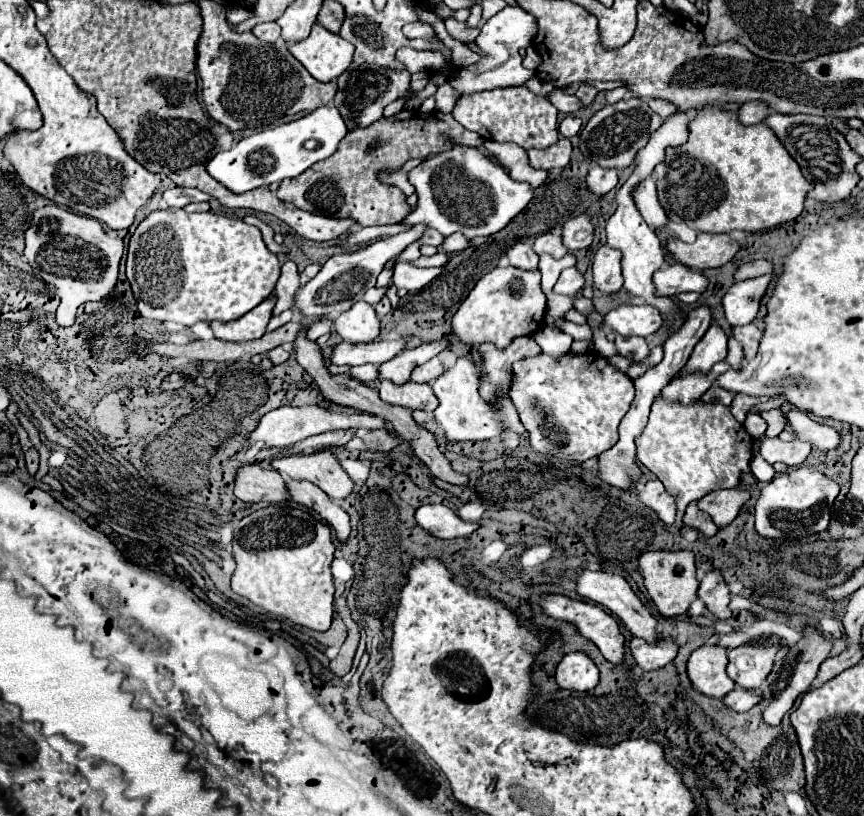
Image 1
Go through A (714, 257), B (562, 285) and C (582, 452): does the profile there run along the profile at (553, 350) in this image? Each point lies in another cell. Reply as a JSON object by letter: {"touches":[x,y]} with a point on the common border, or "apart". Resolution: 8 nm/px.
{"A":"apart","B":"apart","C":{"touches":[553,357]}}

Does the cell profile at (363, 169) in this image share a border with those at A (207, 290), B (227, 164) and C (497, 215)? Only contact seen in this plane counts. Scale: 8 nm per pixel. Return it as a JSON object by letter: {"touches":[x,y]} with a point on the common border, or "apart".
{"A":"apart","B":{"touches":[317,162]},"C":{"touches":[448,149]}}

